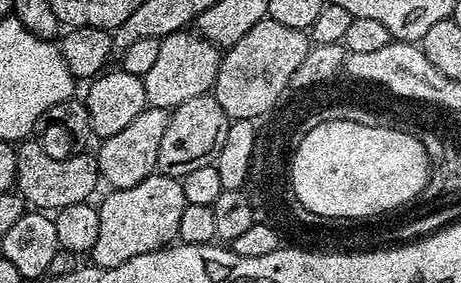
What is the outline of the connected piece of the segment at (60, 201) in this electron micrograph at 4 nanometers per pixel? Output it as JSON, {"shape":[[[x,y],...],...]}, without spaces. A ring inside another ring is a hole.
{"shape":[[[26,139],[16,146],[17,150],[17,184],[16,192],[34,210],[56,211],[63,207],[71,207],[75,203],[83,203],[92,198],[92,193],[99,186],[97,158],[82,151],[67,159],[51,159],[47,151],[43,151],[40,140]]]}

